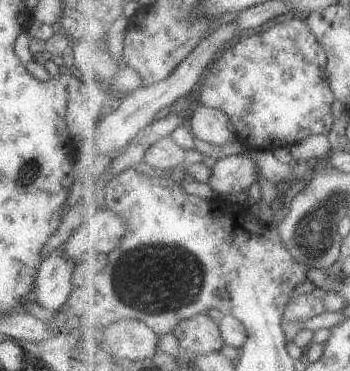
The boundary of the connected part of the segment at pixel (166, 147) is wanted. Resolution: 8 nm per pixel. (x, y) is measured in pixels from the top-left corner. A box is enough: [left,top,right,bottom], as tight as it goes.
[145,135,205,170]

